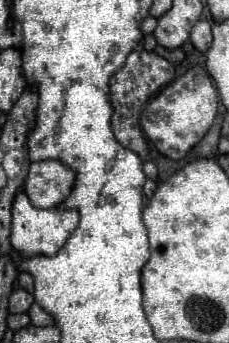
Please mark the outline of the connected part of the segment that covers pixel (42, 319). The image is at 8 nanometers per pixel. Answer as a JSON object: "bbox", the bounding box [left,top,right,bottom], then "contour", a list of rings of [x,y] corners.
{"bbox":[29,304,53,326],"contour":[[[33,304],[31,306],[29,316],[31,316],[31,324],[33,326],[51,326],[53,324],[53,316],[47,314],[39,304]]]}

